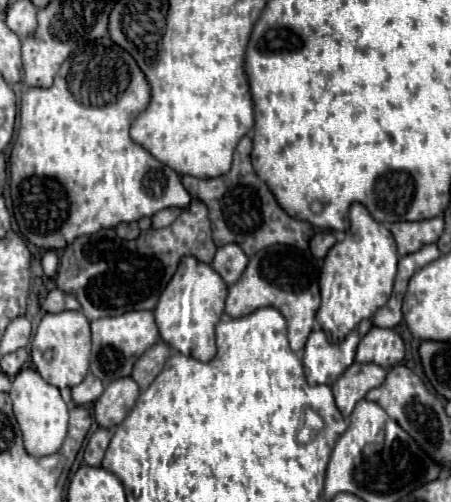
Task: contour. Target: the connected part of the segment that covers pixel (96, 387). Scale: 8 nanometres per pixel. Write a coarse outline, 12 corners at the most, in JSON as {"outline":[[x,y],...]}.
{"outline":[[86,376],[72,388],[78,406],[92,404],[102,394],[102,382]]}

